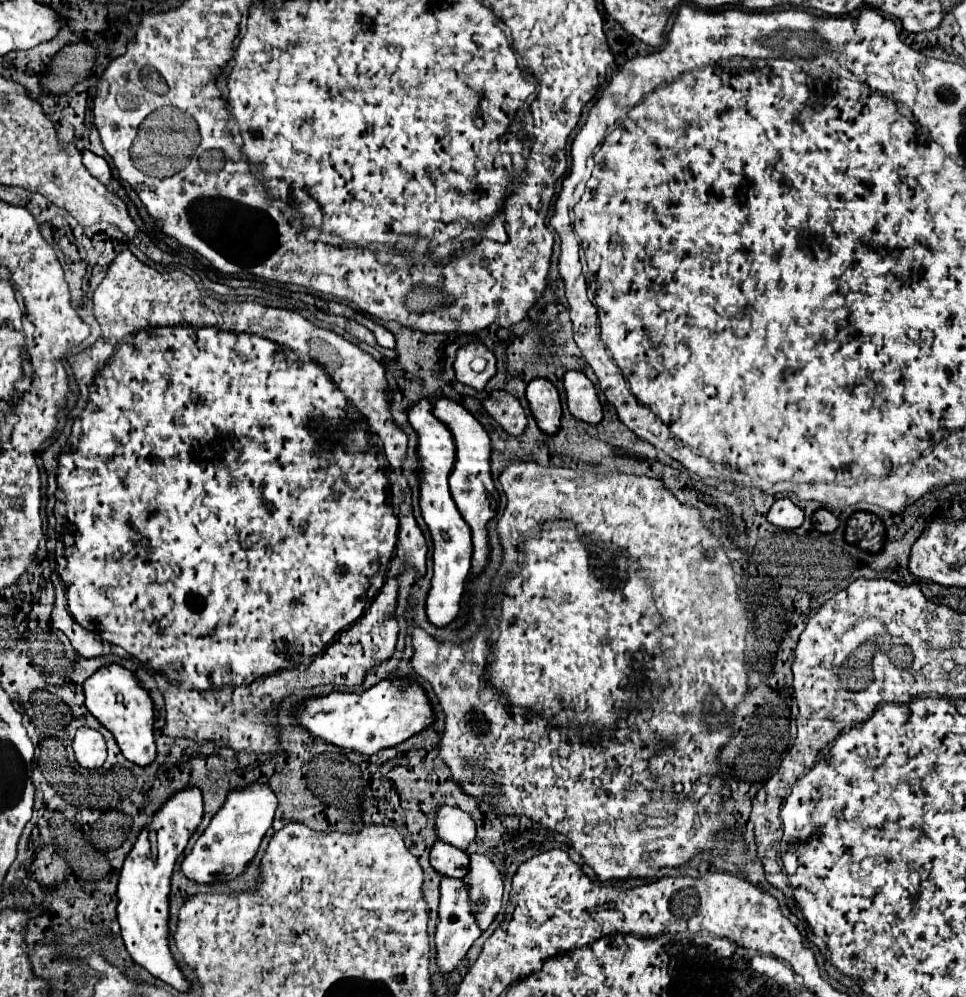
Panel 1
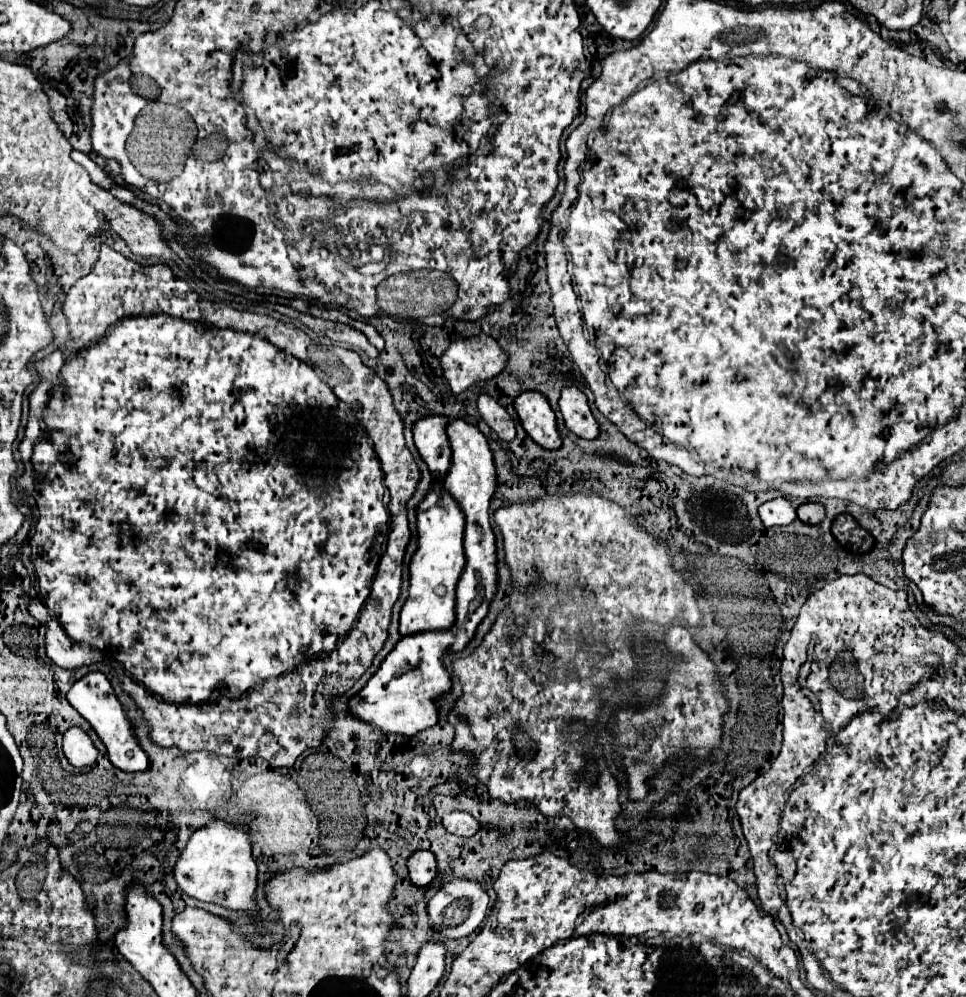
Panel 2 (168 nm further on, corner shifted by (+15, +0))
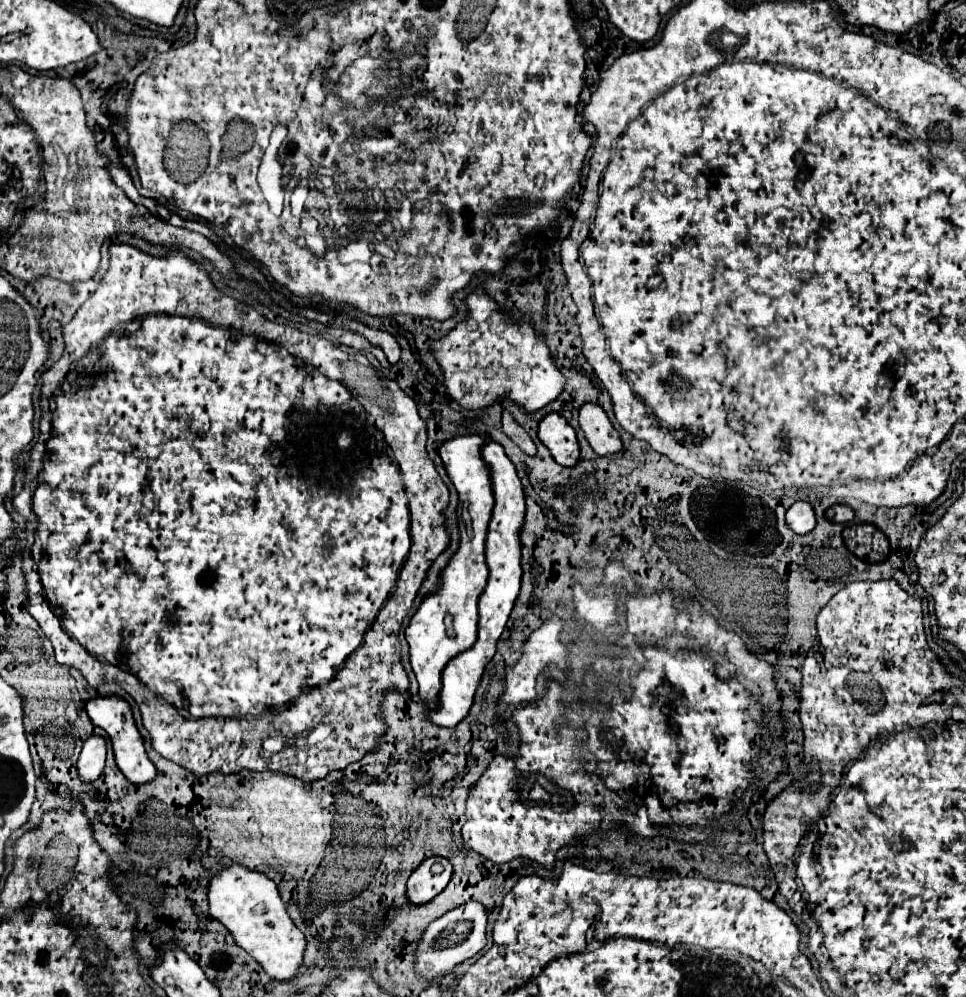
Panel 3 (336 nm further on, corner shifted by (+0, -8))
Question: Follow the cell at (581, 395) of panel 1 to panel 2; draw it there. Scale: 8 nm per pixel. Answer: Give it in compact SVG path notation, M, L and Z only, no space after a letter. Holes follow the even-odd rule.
M563 388L559 398L559 408L565 418L565 426L585 440L595 440L599 436L599 424L591 414L591 408L587 404L587 396L575 388Z

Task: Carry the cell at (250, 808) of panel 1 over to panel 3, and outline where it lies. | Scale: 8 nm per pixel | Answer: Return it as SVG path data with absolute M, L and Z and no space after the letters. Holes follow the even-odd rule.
M232 862L210 878L208 902L212 918L220 920L230 930L236 944L242 946L268 972L270 978L290 980L298 974L306 938L290 920L276 884L266 874Z

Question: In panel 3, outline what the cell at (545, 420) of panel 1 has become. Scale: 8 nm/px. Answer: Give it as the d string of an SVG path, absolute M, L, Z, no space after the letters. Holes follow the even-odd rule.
M550 412L538 426L540 442L550 450L554 460L562 466L574 466L578 462L578 440L574 428L558 412Z

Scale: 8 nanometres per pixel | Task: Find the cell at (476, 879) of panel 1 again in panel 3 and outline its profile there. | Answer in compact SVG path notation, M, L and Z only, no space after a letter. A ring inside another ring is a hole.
M466 902L450 910L448 914L436 918L432 926L426 928L424 938L418 944L416 970L422 978L440 978L454 970L456 964L472 958L486 946L486 926L488 926L488 910L480 902Z

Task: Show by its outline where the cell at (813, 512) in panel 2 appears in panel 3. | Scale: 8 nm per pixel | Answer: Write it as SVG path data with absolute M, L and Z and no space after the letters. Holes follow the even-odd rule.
M832 506L826 510L826 518L830 522L850 522L854 518L854 512L848 506Z

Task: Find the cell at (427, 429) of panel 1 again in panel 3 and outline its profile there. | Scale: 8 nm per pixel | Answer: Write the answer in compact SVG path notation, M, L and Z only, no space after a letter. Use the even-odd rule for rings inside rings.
M466 434L466 436L450 438L448 442L444 442L444 448L438 450L460 498L460 504L456 508L460 546L452 554L446 568L440 572L438 590L422 600L420 608L410 620L410 626L406 628L406 640L410 644L410 664L420 684L420 698L426 702L426 706L436 706L436 696L440 692L440 672L446 666L446 662L456 654L468 650L476 642L478 596L484 592L488 580L488 566L484 560L484 540L486 540L486 528L494 506L490 474L480 456L482 444L484 440L478 434ZM446 612L450 612L454 618L452 636L448 634L448 628L444 624Z

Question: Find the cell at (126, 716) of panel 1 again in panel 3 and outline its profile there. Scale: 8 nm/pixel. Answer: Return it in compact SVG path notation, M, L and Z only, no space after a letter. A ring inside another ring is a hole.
M98 696L98 698L90 698L86 702L86 712L92 720L94 726L100 726L108 732L110 740L112 740L112 748L114 748L114 756L116 756L116 764L122 770L122 774L134 782L134 784L146 784L152 782L152 778L156 778L156 766L150 762L150 758L146 756L144 750L144 740L136 728L134 716L132 716L132 708L130 704L120 698L120 696Z

